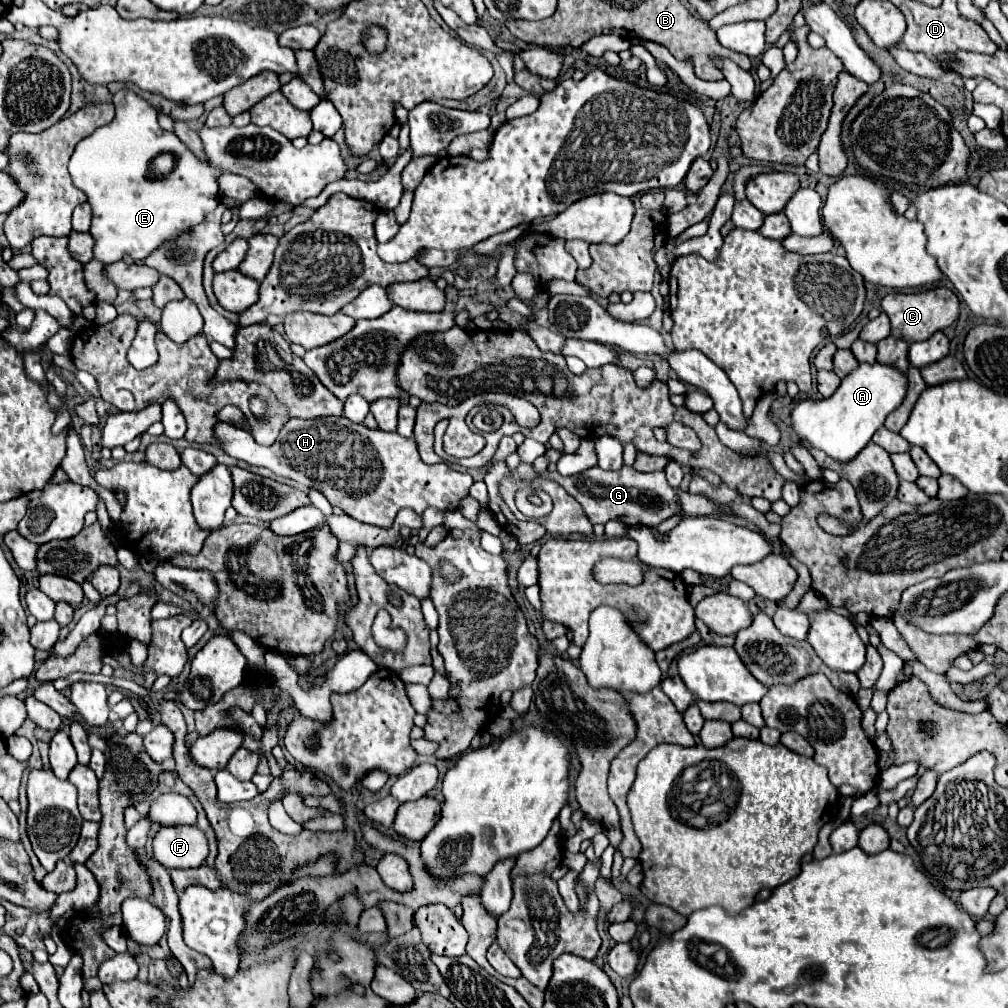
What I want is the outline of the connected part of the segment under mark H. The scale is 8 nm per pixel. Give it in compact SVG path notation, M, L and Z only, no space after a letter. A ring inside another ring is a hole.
M346 417L290 419L272 447L258 445L248 431L232 427L230 423L216 425L216 437L228 455L318 489L332 507L340 507L360 523L384 529L392 527L394 517L402 507L410 507L420 515L426 507L454 511L472 485L468 473L454 471L446 463L426 465L420 459L412 437L406 439L398 433L368 429Z

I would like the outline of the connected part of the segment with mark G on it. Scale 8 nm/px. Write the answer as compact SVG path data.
M592 467L572 477L562 477L558 471L554 473L546 471L546 477L560 483L568 495L572 495L578 503L582 503L592 525L618 519L626 523L628 527L634 527L634 525L656 527L680 511L676 491L668 485L662 471L638 473L632 467L622 467L620 471L604 471L600 467Z

